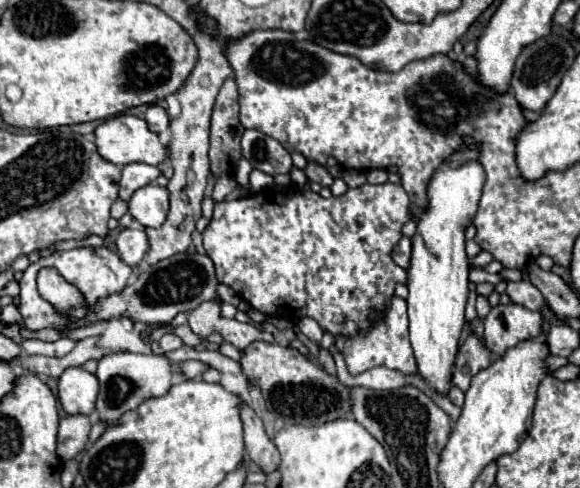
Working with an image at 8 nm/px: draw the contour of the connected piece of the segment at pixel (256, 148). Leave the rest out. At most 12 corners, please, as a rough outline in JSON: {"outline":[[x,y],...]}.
{"outline":[[244,131],[242,155],[268,175],[292,171],[290,153],[262,131]]}

